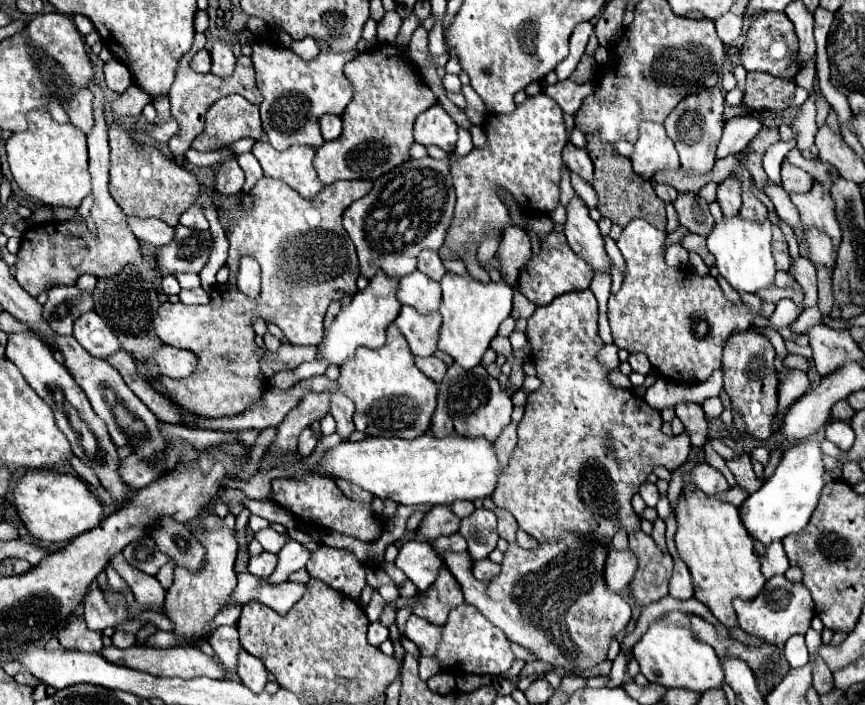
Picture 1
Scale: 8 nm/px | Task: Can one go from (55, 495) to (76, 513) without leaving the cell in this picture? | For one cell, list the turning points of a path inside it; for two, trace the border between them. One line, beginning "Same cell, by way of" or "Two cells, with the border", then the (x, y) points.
Same cell, by way of (63, 508)

